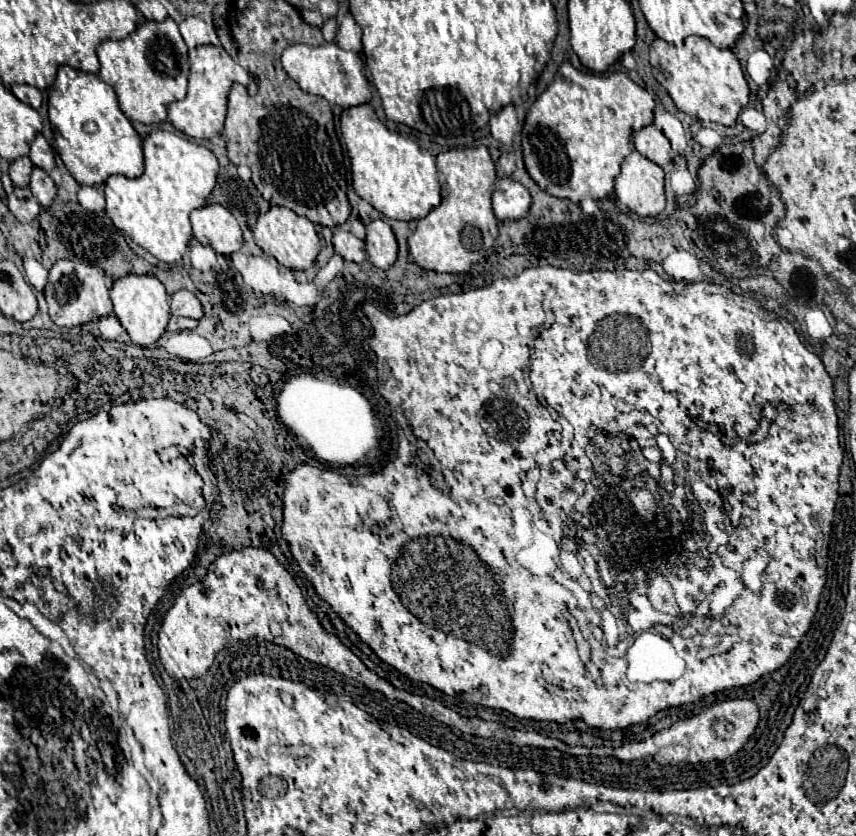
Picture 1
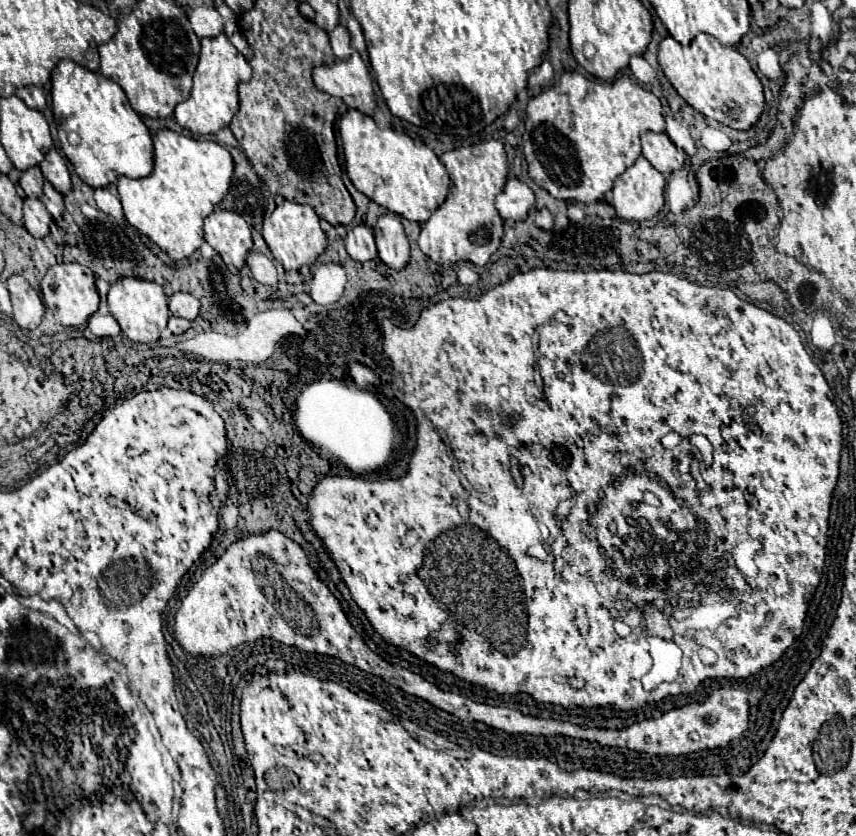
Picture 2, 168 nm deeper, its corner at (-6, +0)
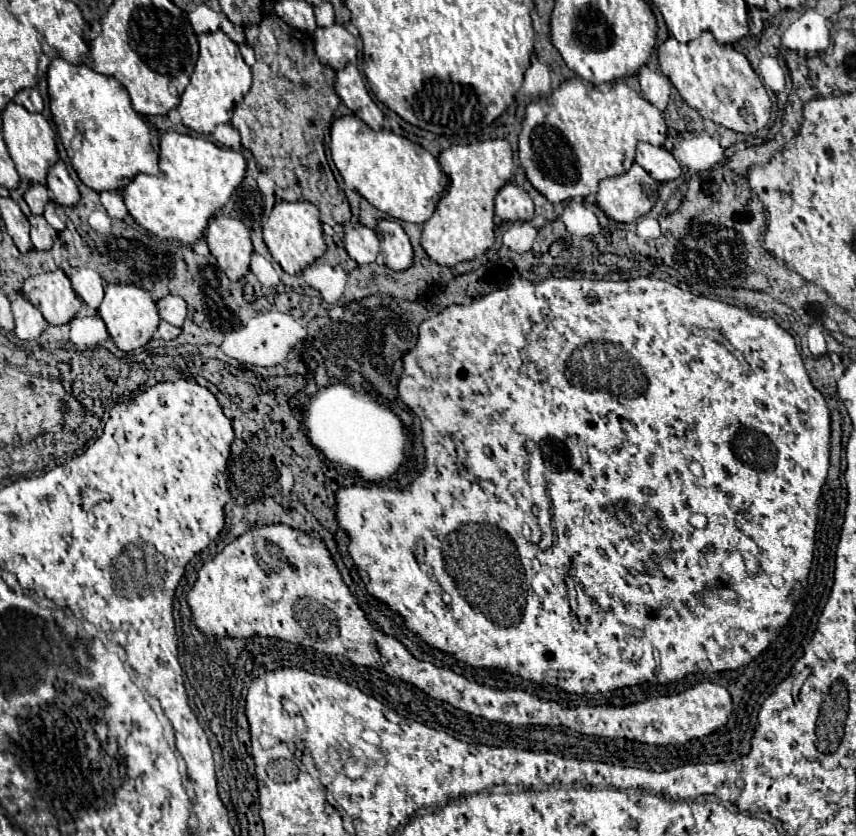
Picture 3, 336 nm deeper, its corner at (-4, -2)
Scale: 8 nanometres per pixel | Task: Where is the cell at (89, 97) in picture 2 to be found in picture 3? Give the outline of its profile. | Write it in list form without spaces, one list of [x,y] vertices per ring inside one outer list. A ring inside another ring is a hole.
[[[55,58],[49,66],[47,72],[47,82],[49,82],[49,98],[50,111],[52,120],[57,127],[57,134],[65,148],[69,150],[69,142],[75,136],[81,136],[81,148],[77,152],[69,150],[69,158],[71,164],[77,172],[77,176],[81,178],[81,182],[85,186],[89,186],[95,192],[103,192],[103,190],[121,190],[125,188],[131,178],[135,178],[137,174],[157,174],[157,158],[159,158],[159,150],[155,150],[155,134],[151,124],[147,122],[147,118],[143,114],[137,114],[131,108],[131,100],[127,90],[123,88],[121,82],[117,82],[111,76],[103,76],[97,74],[93,68],[89,66],[75,66],[63,58]]]

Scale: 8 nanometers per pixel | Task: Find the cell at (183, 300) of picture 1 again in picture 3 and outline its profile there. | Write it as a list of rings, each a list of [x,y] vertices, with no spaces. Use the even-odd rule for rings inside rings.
[[[165,296],[163,300],[157,302],[159,316],[161,320],[173,324],[173,326],[183,326],[185,316],[187,316],[187,302],[181,296]]]

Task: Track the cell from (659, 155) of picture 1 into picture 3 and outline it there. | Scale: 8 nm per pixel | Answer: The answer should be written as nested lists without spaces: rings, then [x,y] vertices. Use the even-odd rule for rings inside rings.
[[[639,142],[635,162],[643,166],[647,174],[657,182],[675,180],[681,174],[679,162],[663,146],[651,146],[647,142]]]

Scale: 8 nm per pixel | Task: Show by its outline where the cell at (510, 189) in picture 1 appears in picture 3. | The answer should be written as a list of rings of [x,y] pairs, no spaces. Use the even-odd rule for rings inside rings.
[[[509,182],[495,196],[495,216],[503,222],[527,222],[533,218],[533,200],[521,186]]]

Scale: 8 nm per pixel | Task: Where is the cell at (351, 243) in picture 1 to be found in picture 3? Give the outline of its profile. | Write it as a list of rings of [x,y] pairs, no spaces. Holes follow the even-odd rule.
[[[355,226],[345,232],[345,250],[357,264],[371,264],[379,254],[379,240],[371,228]]]

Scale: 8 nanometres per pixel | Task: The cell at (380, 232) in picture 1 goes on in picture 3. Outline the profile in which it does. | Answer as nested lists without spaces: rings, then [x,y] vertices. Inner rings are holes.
[[[383,218],[377,224],[377,238],[381,244],[381,254],[385,258],[385,266],[401,272],[407,270],[413,262],[413,248],[409,242],[409,236],[401,228],[397,220]]]

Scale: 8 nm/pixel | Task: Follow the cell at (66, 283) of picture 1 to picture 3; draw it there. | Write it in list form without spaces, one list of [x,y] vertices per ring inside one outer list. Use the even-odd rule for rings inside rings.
[[[63,270],[27,278],[21,292],[53,326],[69,324],[81,308],[81,300]]]

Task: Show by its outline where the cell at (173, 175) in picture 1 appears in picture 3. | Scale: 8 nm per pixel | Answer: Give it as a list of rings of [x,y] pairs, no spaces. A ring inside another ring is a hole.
[[[163,132],[161,134],[161,156],[159,176],[137,174],[123,190],[123,200],[133,220],[147,232],[175,240],[179,244],[197,242],[215,210],[219,210],[231,198],[233,190],[245,176],[245,156],[231,148],[221,148],[205,138]]]

